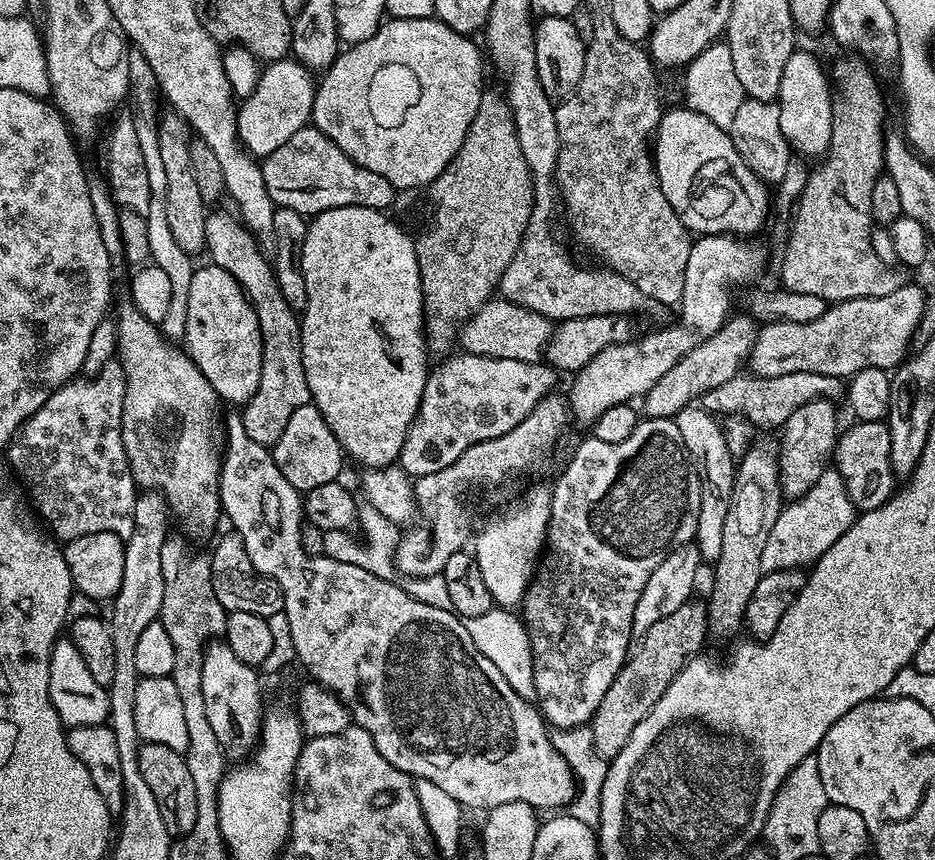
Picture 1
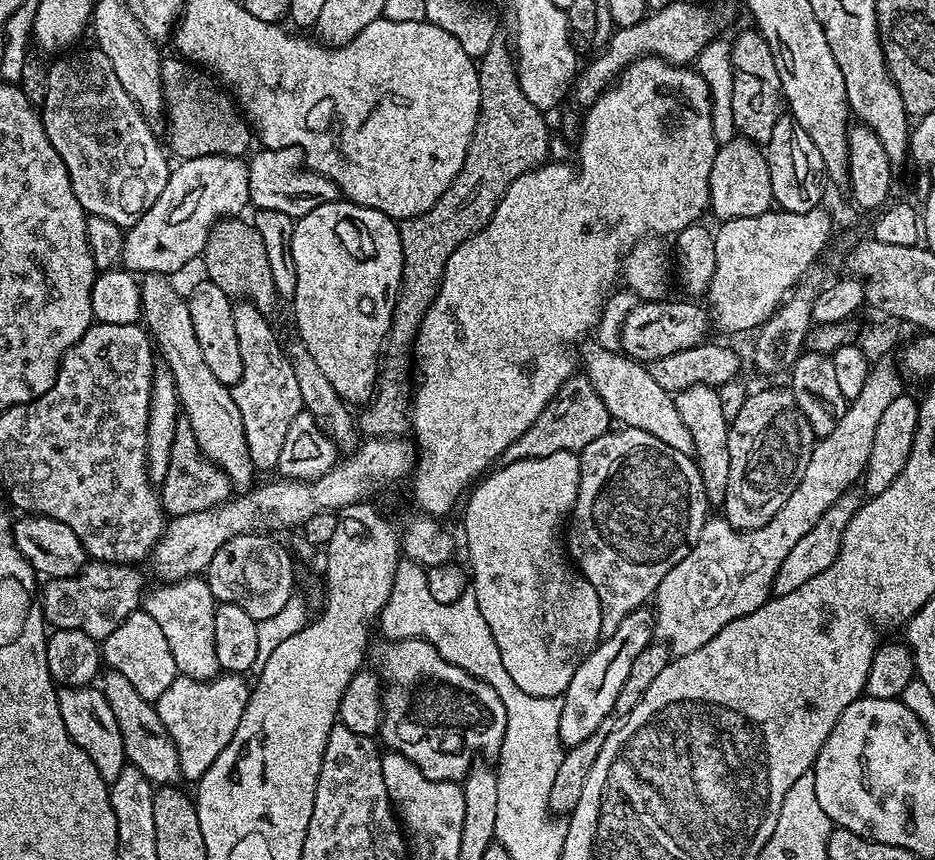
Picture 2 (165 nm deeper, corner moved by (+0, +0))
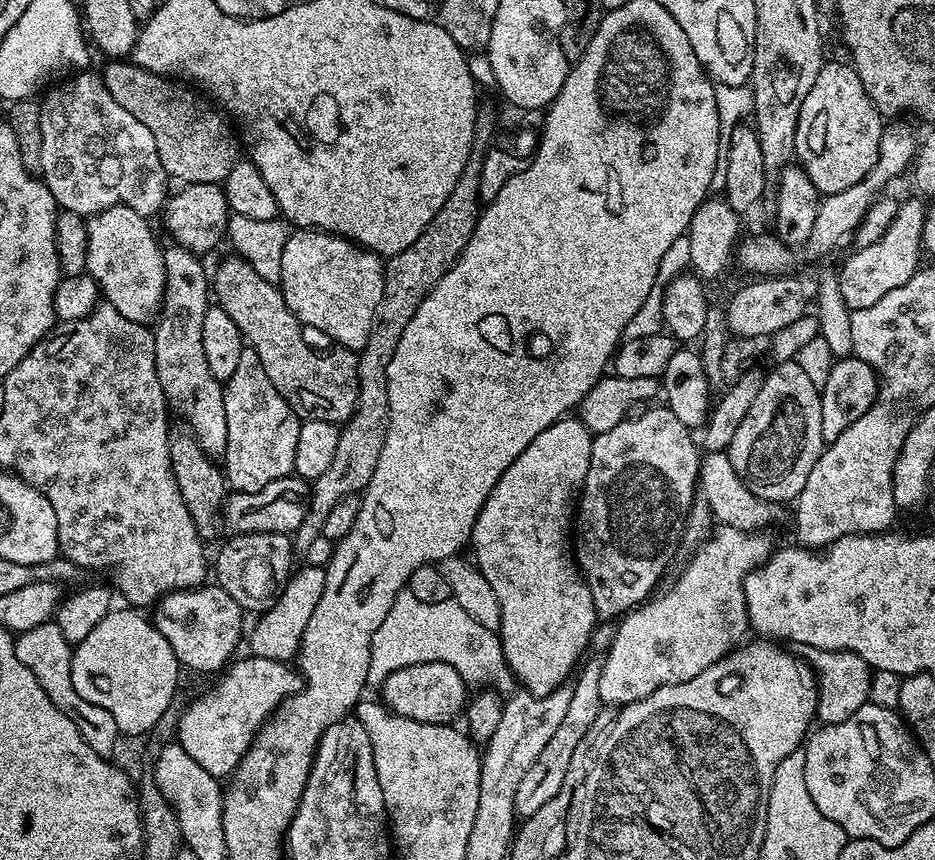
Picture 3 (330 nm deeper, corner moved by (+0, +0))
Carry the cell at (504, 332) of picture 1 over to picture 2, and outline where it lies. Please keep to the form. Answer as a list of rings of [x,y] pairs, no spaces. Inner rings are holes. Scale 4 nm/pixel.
[[[598,342],[591,343],[585,343],[578,352],[582,372],[598,390],[598,396],[606,402],[613,421],[621,420],[619,423],[625,428],[646,430],[646,434],[662,438],[666,446],[674,446],[674,450],[682,450],[682,454],[692,456],[695,453],[694,438],[690,436],[686,422],[682,422],[682,417],[678,414],[675,395],[662,390],[662,386],[654,382],[650,370],[641,361],[625,356],[623,351],[611,352]]]

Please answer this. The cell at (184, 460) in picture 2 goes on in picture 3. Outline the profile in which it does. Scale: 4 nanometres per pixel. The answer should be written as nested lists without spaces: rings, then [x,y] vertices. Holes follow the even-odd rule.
[[[170,246],[164,248],[164,265],[166,266],[166,286],[164,287],[164,304],[160,308],[160,314],[154,324],[154,370],[158,370],[158,382],[162,386],[162,394],[166,398],[169,409],[176,412],[184,419],[183,427],[196,439],[198,446],[207,456],[213,458],[223,457],[226,450],[226,398],[224,397],[224,384],[214,374],[210,374],[210,366],[206,363],[206,349],[202,346],[202,318],[206,318],[206,310],[210,306],[210,276],[206,271],[204,273],[204,264],[199,255],[195,252],[189,252],[186,248],[179,246]]]

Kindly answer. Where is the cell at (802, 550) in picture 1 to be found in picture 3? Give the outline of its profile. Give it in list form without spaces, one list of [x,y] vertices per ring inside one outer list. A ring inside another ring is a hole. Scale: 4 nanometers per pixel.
[[[719,525],[713,531],[712,535],[691,553],[692,561],[685,566],[680,572],[680,577],[665,590],[664,593],[653,595],[647,602],[635,607],[631,612],[627,613],[616,624],[616,637],[612,639],[612,645],[606,649],[606,655],[603,657],[604,665],[602,666],[602,678],[598,680],[598,690],[600,691],[600,699],[608,706],[623,706],[625,704],[633,704],[642,698],[646,698],[650,694],[654,694],[654,690],[658,690],[662,686],[674,686],[678,682],[690,682],[690,678],[698,678],[698,674],[702,674],[702,670],[706,670],[710,666],[714,666],[714,662],[718,662],[724,656],[728,655],[733,648],[737,647],[745,639],[744,632],[749,631],[748,627],[748,611],[746,610],[746,598],[744,597],[744,579],[750,575],[755,569],[765,564],[768,557],[774,551],[772,540],[763,531],[747,532],[746,530],[738,530],[734,526]]]

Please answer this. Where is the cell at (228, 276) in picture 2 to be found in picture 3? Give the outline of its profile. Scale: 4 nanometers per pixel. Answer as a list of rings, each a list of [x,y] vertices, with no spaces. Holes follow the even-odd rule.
[[[229,254],[224,261],[213,271],[210,276],[210,292],[215,303],[226,314],[230,314],[230,319],[234,321],[234,326],[244,335],[244,342],[247,347],[254,349],[258,358],[262,362],[262,370],[266,370],[266,378],[278,390],[278,394],[285,402],[292,407],[294,414],[299,416],[301,421],[317,420],[318,422],[330,422],[337,426],[342,426],[354,414],[356,403],[358,402],[358,362],[359,355],[351,348],[339,346],[329,347],[329,352],[319,352],[316,348],[308,345],[305,329],[300,323],[300,319],[286,306],[286,298],[280,293],[279,287],[254,270],[250,262],[246,262],[243,257]]]

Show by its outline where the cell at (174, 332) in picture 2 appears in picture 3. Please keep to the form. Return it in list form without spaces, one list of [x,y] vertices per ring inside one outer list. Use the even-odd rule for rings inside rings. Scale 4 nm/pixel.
[[[119,204],[110,210],[102,210],[88,220],[88,245],[85,252],[87,275],[96,279],[103,299],[122,318],[148,326],[159,317],[164,304],[166,266],[164,248],[156,241],[149,221],[142,214]]]

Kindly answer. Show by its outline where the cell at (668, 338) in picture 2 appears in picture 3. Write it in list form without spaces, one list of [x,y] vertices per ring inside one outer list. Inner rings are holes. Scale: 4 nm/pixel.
[[[795,275],[765,276],[753,279],[753,284],[744,284],[726,303],[726,319],[729,333],[733,337],[759,341],[760,336],[771,338],[776,331],[783,330],[806,315],[810,296],[804,293],[804,284],[795,280]]]

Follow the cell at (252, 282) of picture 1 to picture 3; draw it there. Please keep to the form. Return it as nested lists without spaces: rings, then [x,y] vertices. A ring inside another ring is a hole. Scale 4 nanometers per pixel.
[[[247,346],[238,358],[238,370],[224,384],[226,398],[226,450],[222,471],[232,492],[257,492],[278,478],[293,475],[294,450],[302,423],[294,410],[274,390],[254,349]]]

